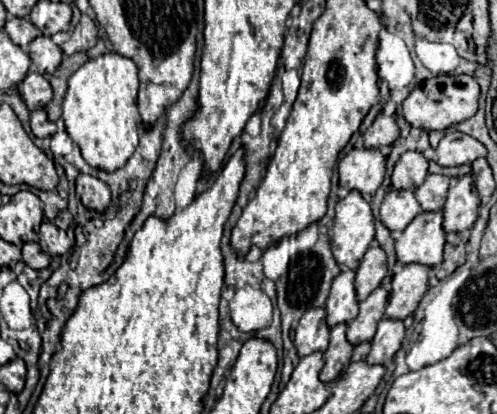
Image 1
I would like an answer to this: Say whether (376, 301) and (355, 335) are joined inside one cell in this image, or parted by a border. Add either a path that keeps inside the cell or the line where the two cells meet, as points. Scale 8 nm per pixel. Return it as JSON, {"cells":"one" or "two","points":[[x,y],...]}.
{"cells":"one","points":[[368,319]]}

